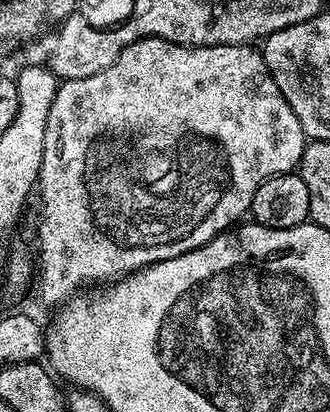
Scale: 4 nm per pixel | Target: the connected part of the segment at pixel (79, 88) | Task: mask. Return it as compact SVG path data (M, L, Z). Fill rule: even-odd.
M139 38L136 43L122 49L118 60L110 68L94 72L94 76L64 80L57 85L54 104L50 104L50 116L46 120L46 144L42 148L38 183L40 227L36 230L34 262L38 267L38 277L34 282L34 290L40 293L46 305L56 308L75 298L78 292L87 287L84 286L87 282L100 284L105 280L119 280L145 266L182 256L206 244L214 236L235 227L241 221L239 218L251 211L254 192L258 192L266 179L273 178L275 174L293 173L299 167L305 145L302 124L298 124L294 108L286 104L286 96L282 96L278 84L274 84L274 76L270 76L270 68L266 68L264 55L255 45L183 46L161 38ZM76 138L84 138L84 142L76 146Z

